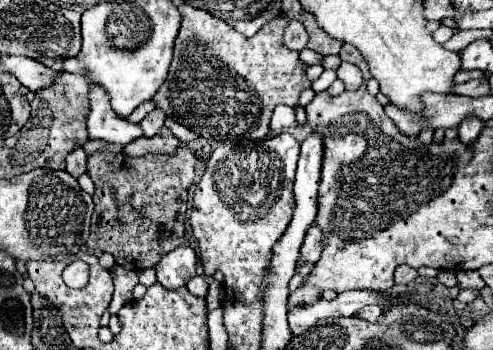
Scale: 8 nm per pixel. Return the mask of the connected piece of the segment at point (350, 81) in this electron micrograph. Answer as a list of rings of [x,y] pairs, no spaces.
[[[342,63],[336,73],[338,73],[338,77],[346,83],[346,89],[348,89],[348,91],[354,91],[354,89],[358,89],[358,87],[362,85],[362,73],[360,73],[360,69],[358,69],[356,65],[352,65],[352,63]]]

